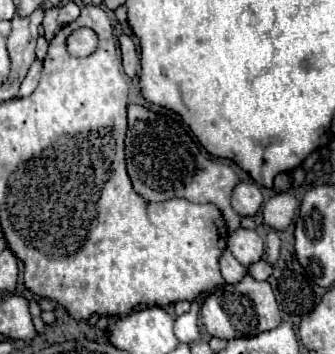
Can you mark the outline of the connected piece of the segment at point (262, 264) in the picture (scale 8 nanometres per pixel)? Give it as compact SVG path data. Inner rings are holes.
M262 259L250 267L250 275L254 275L254 279L268 279L272 275L272 265Z

